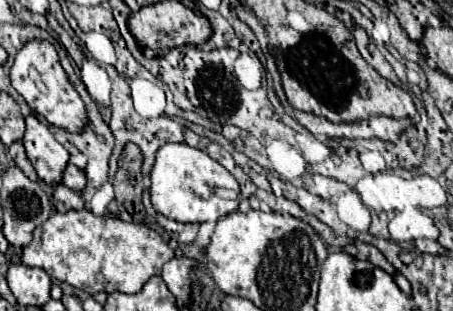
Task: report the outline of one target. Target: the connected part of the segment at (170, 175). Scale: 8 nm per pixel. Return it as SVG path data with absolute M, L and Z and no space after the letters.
M165 143L157 151L157 159L151 171L151 203L169 219L179 223L205 223L217 221L237 211L239 201L227 201L217 195L217 189L239 189L235 177L211 159L205 151L189 147L185 143Z

